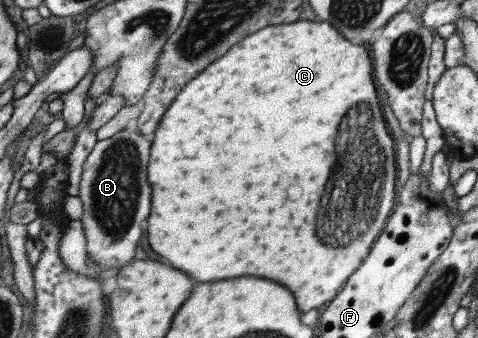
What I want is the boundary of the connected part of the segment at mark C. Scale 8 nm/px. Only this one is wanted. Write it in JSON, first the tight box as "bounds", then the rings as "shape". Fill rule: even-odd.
{"bounds":[147,20,398,313],"shape":[[[305,20],[291,23],[291,25],[273,25],[241,39],[223,57],[219,57],[203,73],[199,73],[199,77],[195,77],[191,83],[183,87],[183,91],[173,99],[171,107],[167,109],[167,113],[163,115],[157,127],[157,135],[151,143],[151,159],[149,159],[149,171],[147,171],[147,179],[153,189],[151,215],[147,219],[149,223],[147,237],[149,237],[151,249],[157,255],[165,257],[173,267],[185,271],[195,281],[219,281],[219,279],[233,279],[233,277],[243,277],[243,275],[271,277],[275,281],[285,283],[291,289],[300,313],[307,313],[311,309],[321,310],[341,291],[351,274],[364,262],[396,205],[395,183],[398,175],[395,170],[397,167],[396,141],[386,120],[383,121],[382,107],[379,109],[380,102],[377,99],[379,99],[377,89],[373,85],[373,65],[371,65],[367,51],[361,45],[351,45],[329,23],[323,23],[323,21],[313,23],[311,20]]]}

